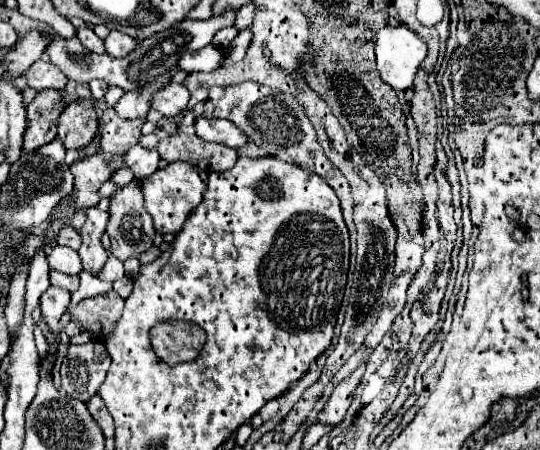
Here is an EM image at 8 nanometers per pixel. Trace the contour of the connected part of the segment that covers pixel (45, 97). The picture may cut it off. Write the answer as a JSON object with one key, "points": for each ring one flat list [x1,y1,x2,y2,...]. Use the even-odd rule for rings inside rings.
{"points":[[42,90,28,104,28,128,24,132,24,150,34,152,56,138,56,122,68,102,58,90]]}

